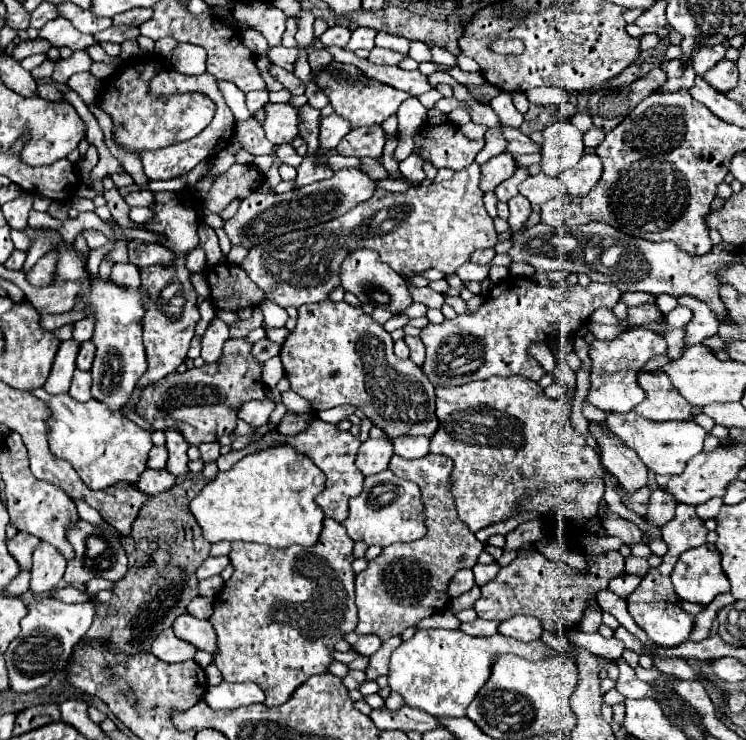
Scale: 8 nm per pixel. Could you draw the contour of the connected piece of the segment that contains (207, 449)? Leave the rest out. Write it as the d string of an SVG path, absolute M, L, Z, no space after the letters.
M211 442L211 444L201 444L201 446L199 446L199 452L201 452L203 462L217 460L217 458L219 458L219 444L217 444L217 442Z

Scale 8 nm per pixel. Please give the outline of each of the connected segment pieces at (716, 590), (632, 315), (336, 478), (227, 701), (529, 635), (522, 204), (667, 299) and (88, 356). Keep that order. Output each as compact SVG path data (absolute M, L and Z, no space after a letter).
M701 544L681 554L671 572L671 582L683 600L701 606L711 604L717 594L729 592L729 582L713 544Z
M645 304L645 306L635 306L627 310L627 320L631 322L631 326L647 326L647 322L651 322L651 318L659 318L659 308L653 304Z
M311 420L309 428L303 434L285 436L285 440L295 450L307 454L313 464L323 470L323 474L327 476L327 494L319 494L315 500L329 518L333 518L335 522L343 522L347 518L347 500L363 490L363 474L355 466L355 454L361 442L349 432L341 432L337 430L337 426L323 420Z
M221 682L219 686L207 688L205 700L213 710L223 710L223 708L233 710L233 708L239 708L243 704L249 706L249 704L255 704L255 702L263 702L265 694L253 682L241 682L241 684Z
M511 616L507 622L501 622L497 628L499 634L515 638L515 640L523 640L523 642L531 642L541 638L543 628L539 626L537 618L531 616Z
M517 194L515 198L509 200L509 212L511 212L511 216L509 216L509 226L511 226L513 230L519 230L519 228L527 222L527 218L531 216L531 204L527 202L525 196Z
M655 294L654 296L656 304L665 315L679 305L677 298L669 294Z
M91 340L83 342L79 354L77 354L77 368L79 370L91 370L91 364L93 364L93 358L95 358L95 344Z

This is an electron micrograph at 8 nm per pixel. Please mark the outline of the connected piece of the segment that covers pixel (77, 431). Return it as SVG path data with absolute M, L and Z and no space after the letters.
M43 388L33 392L37 398L47 402L51 408L49 418L49 446L57 458L73 464L83 484L91 490L105 490L117 482L137 486L141 474L147 470L147 454L153 446L151 432L139 428L135 422L125 418L121 412L111 414L103 402L89 400L85 404L75 402L69 394L51 398Z

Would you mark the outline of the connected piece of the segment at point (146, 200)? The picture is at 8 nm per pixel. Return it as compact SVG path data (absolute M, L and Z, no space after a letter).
M143 190L143 192L133 192L133 194L129 194L129 196L125 198L125 202L127 202L129 206L149 206L149 204L153 202L153 194L147 192L147 190Z

